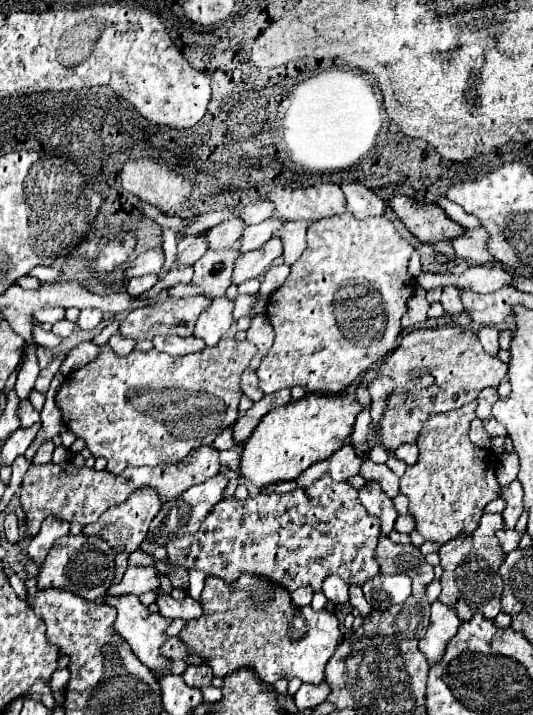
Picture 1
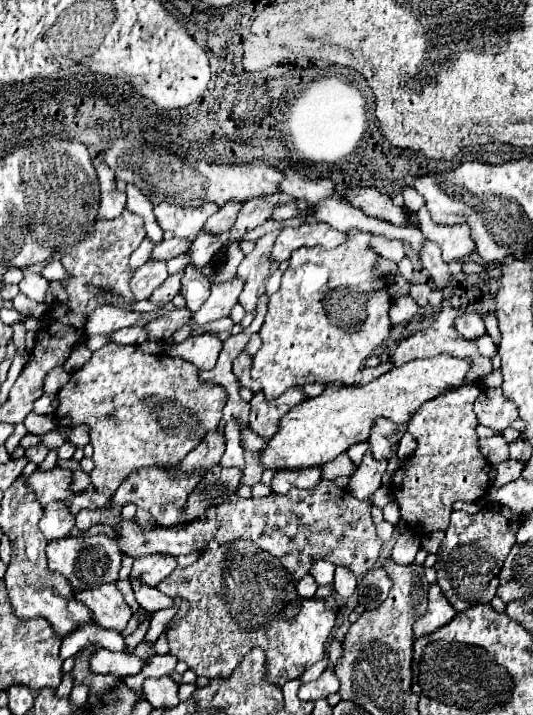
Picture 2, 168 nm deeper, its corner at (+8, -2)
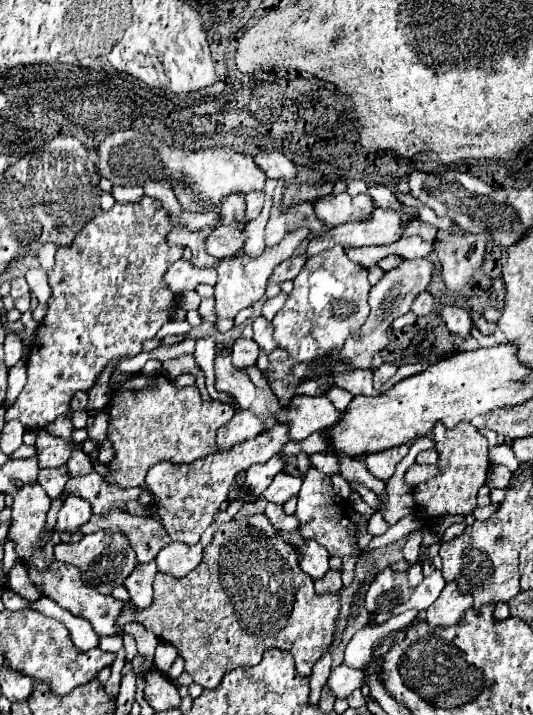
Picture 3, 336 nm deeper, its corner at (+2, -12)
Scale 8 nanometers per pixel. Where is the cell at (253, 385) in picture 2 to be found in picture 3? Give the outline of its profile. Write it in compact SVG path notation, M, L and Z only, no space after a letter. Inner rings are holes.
M238 338L232 346L232 362L238 366L238 370L250 370L256 366L258 358L258 344L254 340Z

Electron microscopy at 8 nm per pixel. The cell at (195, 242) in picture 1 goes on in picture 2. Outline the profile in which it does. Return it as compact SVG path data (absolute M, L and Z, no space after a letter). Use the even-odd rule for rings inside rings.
M228 202L228 204L224 204L214 216L208 218L208 222L206 222L204 228L206 228L206 230L212 230L212 232L230 230L230 228L234 226L234 220L236 220L240 208L242 208L240 202Z

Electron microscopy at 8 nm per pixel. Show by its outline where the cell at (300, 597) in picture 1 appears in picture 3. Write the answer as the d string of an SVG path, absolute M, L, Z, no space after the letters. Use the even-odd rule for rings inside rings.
M328 570L328 574L326 574L322 580L314 582L314 590L316 590L320 596L326 594L326 592L330 592L330 594L338 594L340 588L342 588L340 572L334 572L334 570Z

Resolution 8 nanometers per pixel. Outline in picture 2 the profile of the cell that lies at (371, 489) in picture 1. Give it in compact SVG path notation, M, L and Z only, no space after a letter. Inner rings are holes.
M366 450L362 464L358 466L356 474L350 478L350 494L358 500L368 500L374 490L380 488L380 478L386 472L386 460L376 460L370 450Z

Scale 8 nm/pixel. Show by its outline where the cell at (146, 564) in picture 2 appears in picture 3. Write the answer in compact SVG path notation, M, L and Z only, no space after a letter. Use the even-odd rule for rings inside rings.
M170 542L156 556L158 572L170 574L174 578L182 578L182 576L186 576L190 570L194 570L200 564L202 550L204 548L200 544L186 546L186 544Z

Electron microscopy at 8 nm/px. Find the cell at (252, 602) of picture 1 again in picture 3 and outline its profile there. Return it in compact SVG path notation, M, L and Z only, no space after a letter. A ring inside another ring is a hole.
M234 518L222 524L212 542L204 548L204 558L182 578L170 574L156 574L154 578L154 602L146 610L134 612L130 602L118 618L118 624L142 622L160 640L172 644L178 656L186 662L186 672L202 688L218 688L222 676L240 666L254 666L262 658L264 650L280 648L290 652L296 662L296 672L300 676L310 676L314 664L330 650L336 634L336 618L340 610L338 594L316 596L314 582L298 568L296 554L280 538L266 538L256 528L250 528L244 518Z

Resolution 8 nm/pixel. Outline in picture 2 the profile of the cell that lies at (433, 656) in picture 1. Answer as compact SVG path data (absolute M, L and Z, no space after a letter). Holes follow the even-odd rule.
M430 584L430 588L428 588L428 610L424 612L424 616L420 616L414 622L414 626L412 626L414 636L420 638L420 634L430 634L432 630L438 630L440 626L446 626L454 614L456 614L456 610L444 598L440 586Z

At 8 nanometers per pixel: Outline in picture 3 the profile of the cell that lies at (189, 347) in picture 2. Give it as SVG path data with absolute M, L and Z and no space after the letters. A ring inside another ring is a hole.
M222 350L214 358L214 372L216 372L216 390L232 394L242 408L250 408L256 398L256 386L248 378L246 372L234 368L230 360L230 352Z

